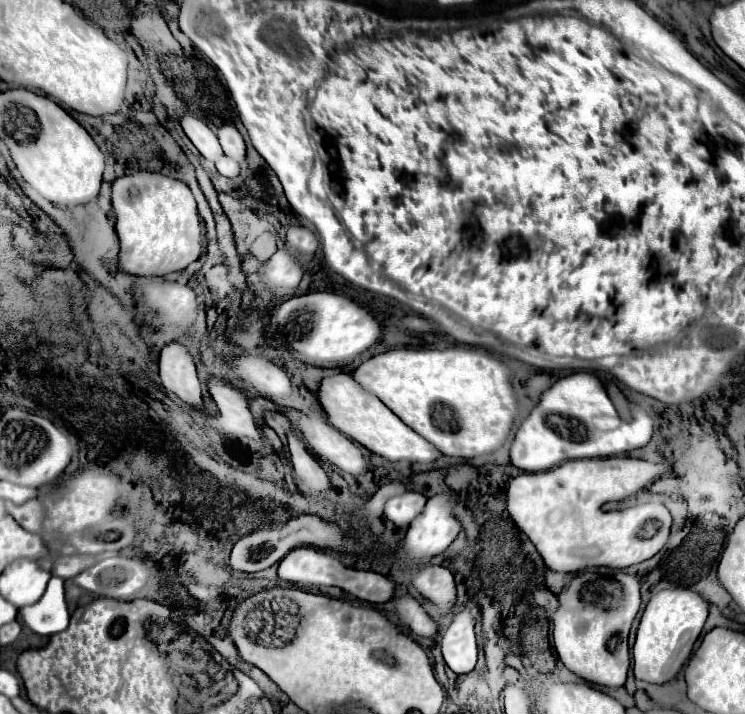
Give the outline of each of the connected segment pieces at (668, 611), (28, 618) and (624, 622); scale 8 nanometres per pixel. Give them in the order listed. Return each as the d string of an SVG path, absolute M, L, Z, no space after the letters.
M669 588L657 592L641 618L637 640L633 646L633 672L637 680L665 684L673 680L691 656L693 644L699 638L709 614L709 602L693 590Z
M53 576L51 582L47 584L43 598L19 610L19 620L23 626L27 626L31 632L39 636L51 636L67 628L69 610L65 602L63 582L65 582L63 578Z
M617 572L615 580L619 580L621 590L623 590L623 600L617 608L603 610L595 604L585 604L577 600L577 594L571 590L563 590L559 596L559 610L555 612L553 618L553 642L559 660L579 678L599 684L599 686L623 686L627 680L627 670L629 670L629 646L627 646L627 636L633 618L639 612L641 606L641 596L639 596L639 582L637 578Z

